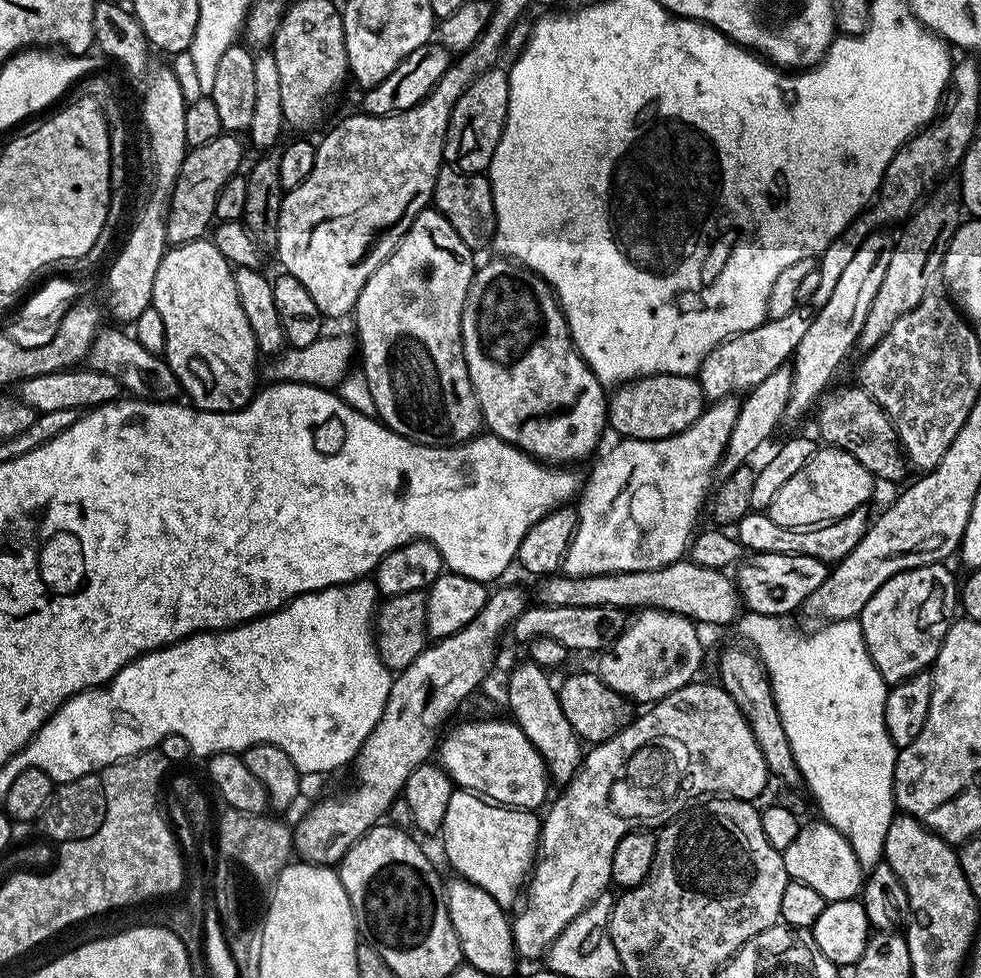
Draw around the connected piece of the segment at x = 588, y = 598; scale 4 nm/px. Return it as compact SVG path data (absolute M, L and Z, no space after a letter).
M681 558L665 568L654 570L638 570L637 572L615 572L614 574L598 574L597 576L566 576L557 574L547 577L540 588L539 599L545 604L554 606L590 606L591 608L605 607L609 610L643 610L657 608L663 612L673 612L685 616L687 620L697 625L728 624L737 619L742 612L740 593L736 590L736 581L727 571L719 568L707 568L692 563L691 559Z

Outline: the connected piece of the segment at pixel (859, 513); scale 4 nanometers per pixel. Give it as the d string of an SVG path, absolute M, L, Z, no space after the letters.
M862 507L842 518L829 520L827 524L818 524L814 528L778 526L778 522L770 519L767 512L751 511L741 518L739 524L735 525L734 535L741 546L752 554L758 552L762 554L806 554L810 558L818 558L826 565L834 566L842 558L846 558L846 554L850 554L850 550L854 550L858 542L862 542L870 523L868 511L867 507Z

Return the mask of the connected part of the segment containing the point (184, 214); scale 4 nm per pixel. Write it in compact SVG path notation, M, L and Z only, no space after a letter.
M221 134L214 142L206 142L206 146L189 151L172 191L172 207L168 213L169 245L199 240L213 227L218 194L232 176L241 171L240 163L244 160L243 143L245 141L239 135Z

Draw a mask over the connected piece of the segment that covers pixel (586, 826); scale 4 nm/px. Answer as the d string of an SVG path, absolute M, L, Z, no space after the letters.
M693 682L682 686L678 690L674 690L666 698L657 700L656 703L651 705L647 710L641 711L644 713L642 713L641 716L639 713L623 730L618 734L614 734L614 738L589 747L576 775L573 776L567 784L563 785L561 792L564 793L562 793L556 801L554 801L555 799L551 801L551 804L553 803L552 809L550 809L548 813L543 813L540 826L540 843L538 845L534 867L530 872L530 879L526 884L526 891L522 896L522 903L519 905L519 908L521 907L520 913L518 913L516 917L513 915L510 920L512 925L512 942L516 947L516 955L521 961L536 960L539 956L541 959L541 957L547 953L548 948L558 938L558 934L562 934L562 930L566 930L566 926L570 921L578 914L582 914L582 910L586 910L586 906L590 906L597 898L605 895L607 888L604 887L609 887L609 885L612 884L612 859L614 858L614 850L618 846L618 842L622 842L622 838L627 832L659 829L661 826L675 820L676 817L681 815L693 802L699 801L709 794L723 794L725 797L733 800L759 801L759 796L763 794L764 787L767 786L768 780L770 781L766 758L762 758L762 750L758 750L758 742L754 738L754 734L750 730L746 718L740 713L738 706L734 702L734 698L730 698L728 691L720 687L719 683L716 682L712 682L712 684L700 683L701 682Z

